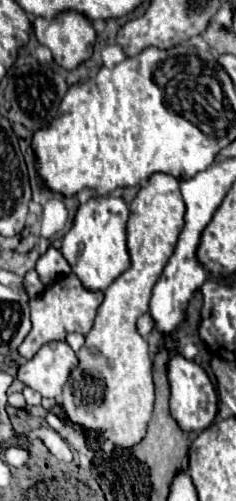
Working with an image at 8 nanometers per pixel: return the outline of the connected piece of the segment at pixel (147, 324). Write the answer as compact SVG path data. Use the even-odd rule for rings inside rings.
M143 314L139 320L137 320L137 332L141 334L141 336L149 336L149 332L155 328L155 322L153 322L153 318L149 316L149 314Z

